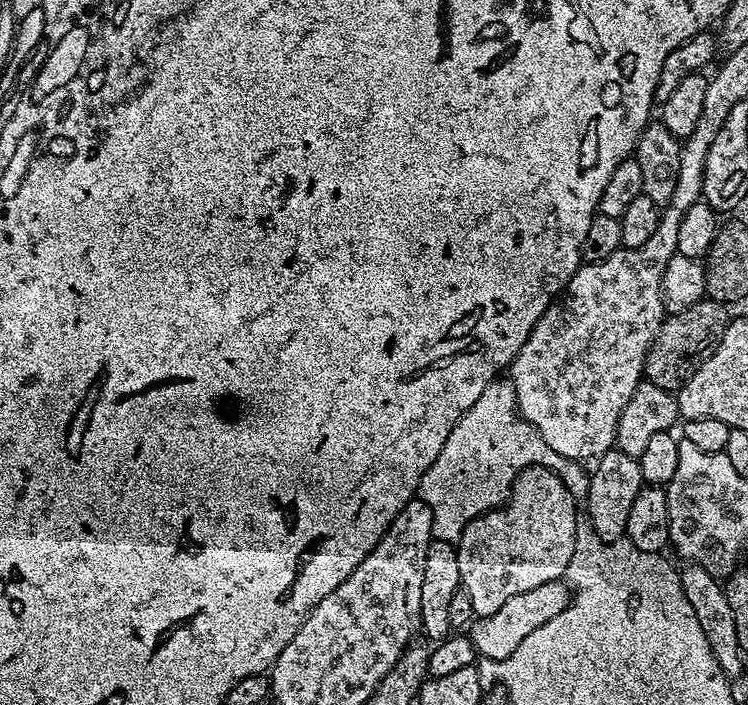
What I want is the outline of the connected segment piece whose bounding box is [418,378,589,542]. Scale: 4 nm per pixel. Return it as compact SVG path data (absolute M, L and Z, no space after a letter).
M511 379L492 380L490 386L482 390L478 402L458 418L454 430L450 430L450 438L446 438L446 446L442 446L438 458L434 458L430 470L420 479L418 496L432 511L433 537L459 541L465 524L507 501L517 474L537 466L551 468L561 476L573 497L580 498L587 493L589 473L583 472L577 461L554 454L554 450L542 442L542 434L538 434L536 427L524 421L516 406Z

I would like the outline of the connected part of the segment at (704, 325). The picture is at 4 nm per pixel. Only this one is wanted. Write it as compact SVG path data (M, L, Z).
M705 298L686 310L671 313L660 325L658 334L646 354L643 379L654 386L662 386L662 390L667 392L679 393L722 338L730 319L728 312L725 305Z

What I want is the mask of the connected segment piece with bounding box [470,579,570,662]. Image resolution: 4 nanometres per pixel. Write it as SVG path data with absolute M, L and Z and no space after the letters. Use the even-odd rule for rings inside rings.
M563 579L542 582L542 586L534 586L534 590L525 590L523 594L514 594L514 598L506 598L506 603L499 610L494 610L494 614L473 619L470 625L472 645L477 657L484 659L485 656L489 662L510 658L510 654L522 646L522 641L529 634L534 634L538 626L550 622L550 618L562 614L568 603L570 588Z

